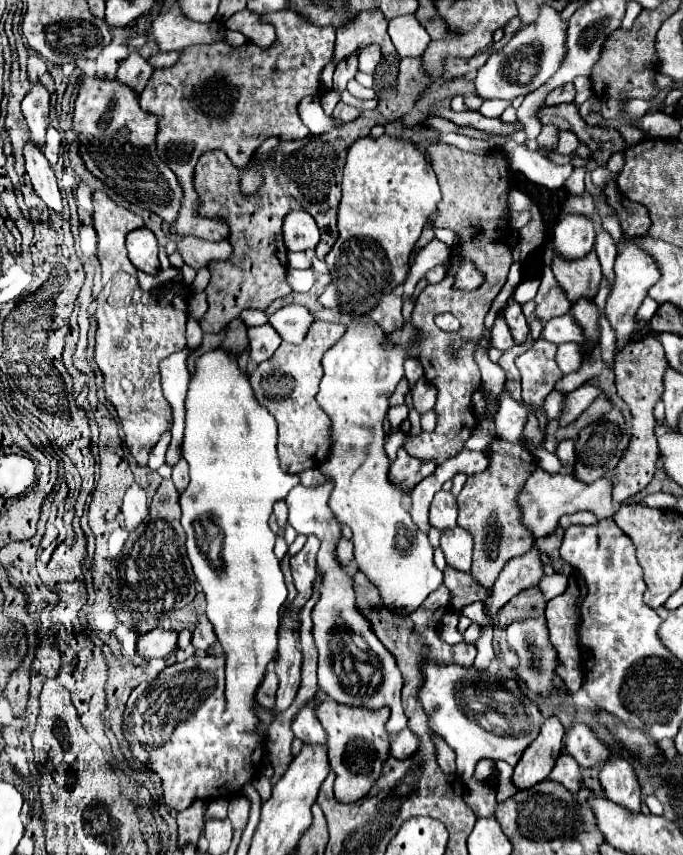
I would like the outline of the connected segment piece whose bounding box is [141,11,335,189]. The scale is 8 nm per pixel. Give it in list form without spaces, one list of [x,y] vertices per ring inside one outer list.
[[[275,11],[275,13],[267,13],[263,15],[263,21],[267,23],[273,23],[275,25],[275,31],[277,31],[277,41],[271,49],[261,49],[257,47],[255,43],[245,43],[241,49],[229,49],[223,41],[221,43],[215,43],[215,45],[193,45],[189,49],[183,51],[183,57],[179,63],[175,63],[171,69],[157,69],[154,71],[151,79],[149,79],[147,85],[141,93],[141,105],[149,111],[149,113],[155,113],[159,117],[159,143],[157,143],[157,149],[159,149],[159,155],[163,157],[163,161],[167,161],[167,165],[171,165],[171,169],[175,171],[175,175],[179,177],[179,181],[183,181],[183,189],[189,189],[191,185],[195,185],[195,165],[199,161],[199,157],[205,153],[205,151],[211,151],[211,149],[221,149],[237,169],[243,169],[247,165],[247,161],[253,157],[255,149],[257,149],[257,143],[261,143],[265,137],[271,137],[271,135],[277,135],[285,141],[293,141],[293,139],[303,139],[307,137],[309,129],[301,123],[299,115],[297,115],[297,103],[307,97],[307,95],[319,95],[319,77],[321,77],[321,71],[323,67],[333,59],[333,43],[335,43],[335,31],[333,29],[315,29],[315,25],[307,25],[307,21],[303,21],[303,17],[291,13],[291,11]]]

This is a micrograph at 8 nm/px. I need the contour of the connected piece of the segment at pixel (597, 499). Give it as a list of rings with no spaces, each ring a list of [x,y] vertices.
[[[537,469],[531,473],[531,477],[525,481],[523,489],[517,493],[517,509],[519,509],[519,521],[525,531],[531,533],[533,539],[541,539],[551,535],[557,525],[559,517],[567,513],[577,513],[577,511],[593,511],[595,515],[607,519],[615,515],[615,505],[611,501],[611,479],[599,479],[595,483],[581,483],[575,479],[575,475],[569,475],[565,471],[559,473],[547,473],[543,469]]]

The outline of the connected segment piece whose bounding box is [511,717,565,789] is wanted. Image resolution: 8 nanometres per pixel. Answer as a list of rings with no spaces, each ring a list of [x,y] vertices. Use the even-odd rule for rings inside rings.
[[[557,717],[545,719],[541,733],[525,749],[521,761],[517,763],[517,767],[513,771],[511,781],[517,789],[529,789],[551,773],[551,769],[555,767],[555,761],[561,753],[563,733],[565,733],[565,729]]]

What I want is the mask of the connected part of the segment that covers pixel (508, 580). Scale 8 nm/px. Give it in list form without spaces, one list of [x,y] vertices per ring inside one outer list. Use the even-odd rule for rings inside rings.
[[[535,545],[529,549],[525,555],[513,557],[501,571],[499,579],[495,581],[489,597],[483,601],[485,613],[489,619],[495,619],[497,611],[519,591],[533,587],[541,581],[543,577],[543,559],[541,559],[541,549]]]

